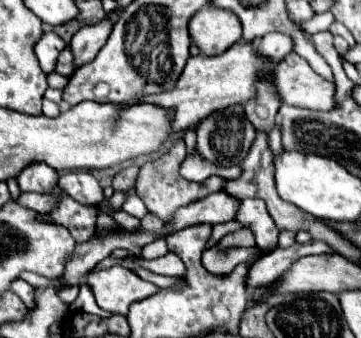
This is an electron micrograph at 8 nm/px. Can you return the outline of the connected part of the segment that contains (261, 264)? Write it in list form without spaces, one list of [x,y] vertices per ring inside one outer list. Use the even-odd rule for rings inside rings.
[[[294,242],[290,248],[276,248],[274,252],[262,256],[260,260],[256,260],[250,268],[250,292],[258,286],[270,284],[274,282],[282,272],[286,272],[286,268],[296,262],[298,258],[306,256],[306,250],[316,250],[316,254],[332,254],[334,248],[330,248],[326,242]]]

